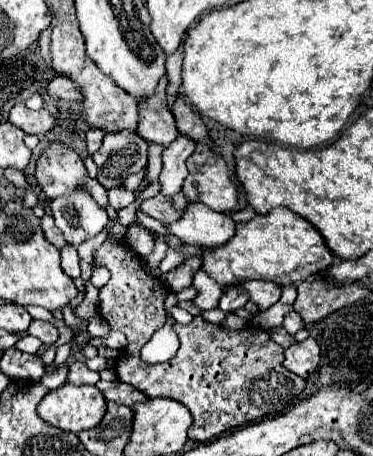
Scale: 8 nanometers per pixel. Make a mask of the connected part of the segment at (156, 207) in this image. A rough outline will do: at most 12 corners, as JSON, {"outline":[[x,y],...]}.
{"outline":[[161,194],[141,202],[141,210],[163,224],[179,220],[187,198]]}

